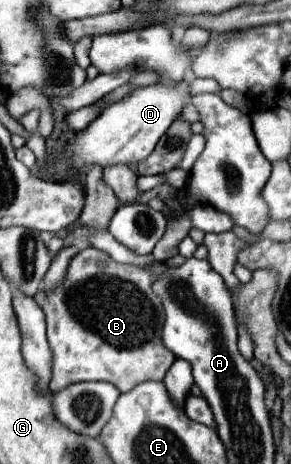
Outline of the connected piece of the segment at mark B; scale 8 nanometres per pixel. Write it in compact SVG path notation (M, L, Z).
M89 246L72 259L64 287L36 295L46 313L48 343L54 351L52 391L78 381L108 381L126 393L144 381L164 379L176 357L162 345L164 307L152 291L154 281L150 271L122 265Z

